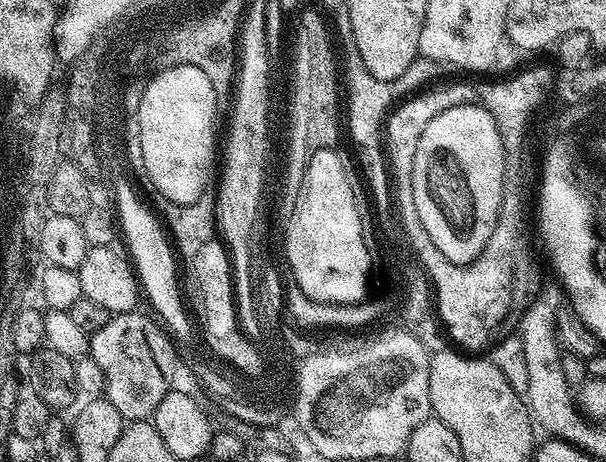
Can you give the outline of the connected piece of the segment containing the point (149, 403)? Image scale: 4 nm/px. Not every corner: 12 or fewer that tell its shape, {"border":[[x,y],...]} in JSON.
{"border":[[114,315],[90,335],[105,396],[154,419],[175,347],[154,317]]}

